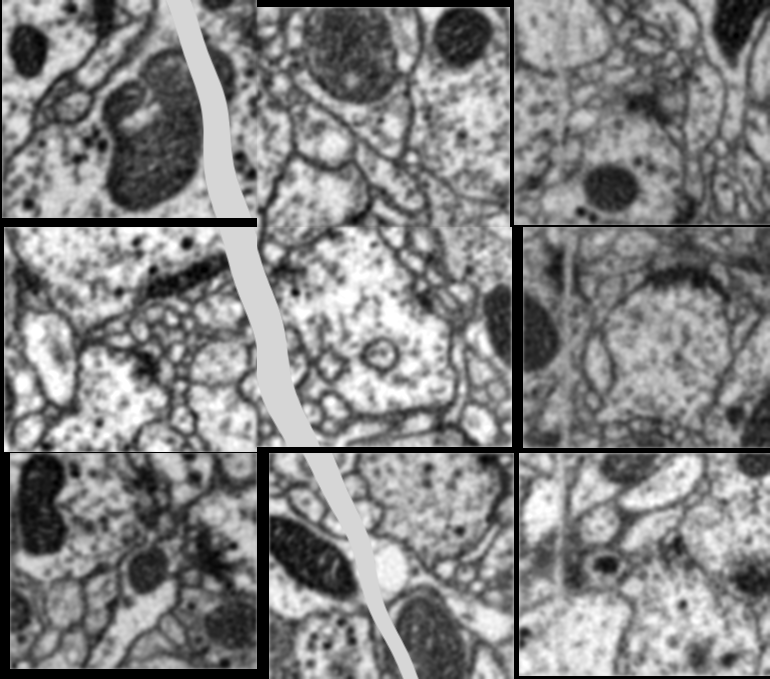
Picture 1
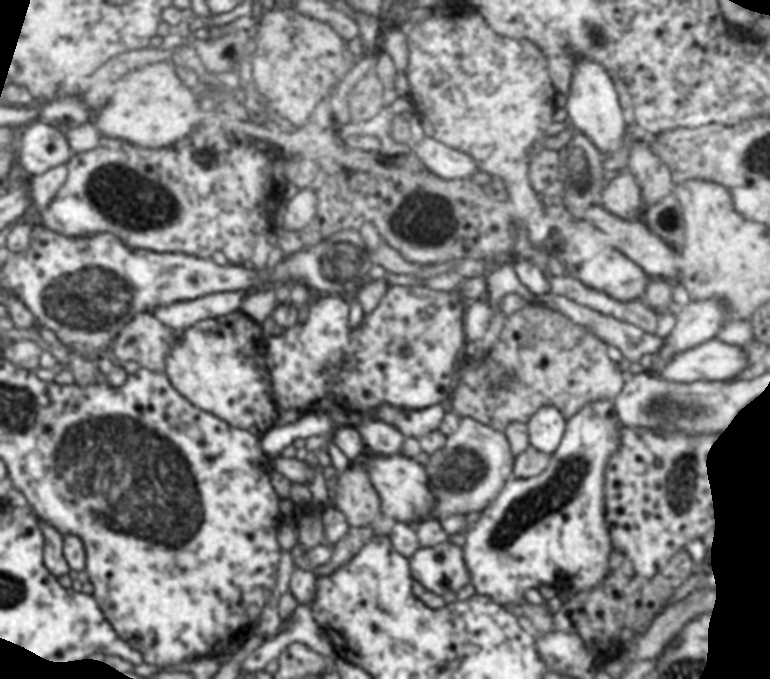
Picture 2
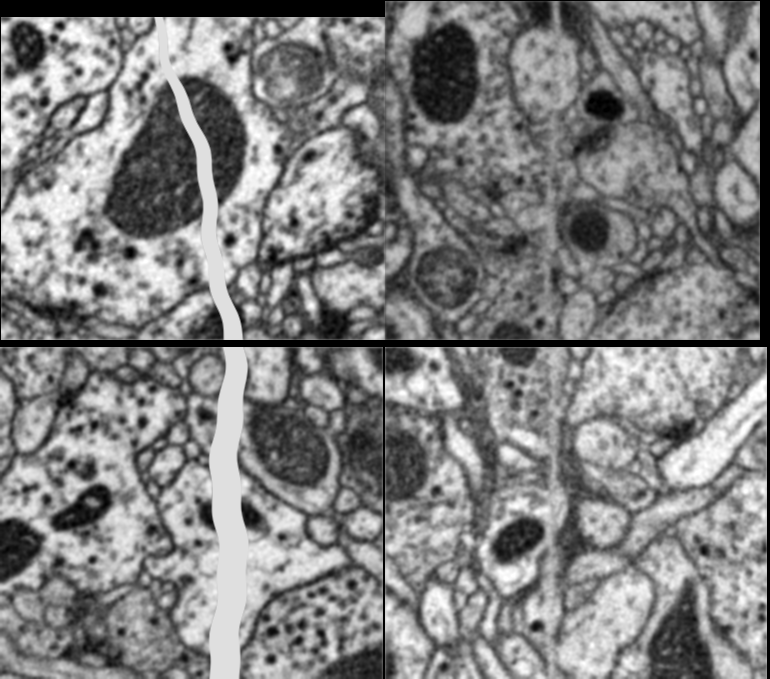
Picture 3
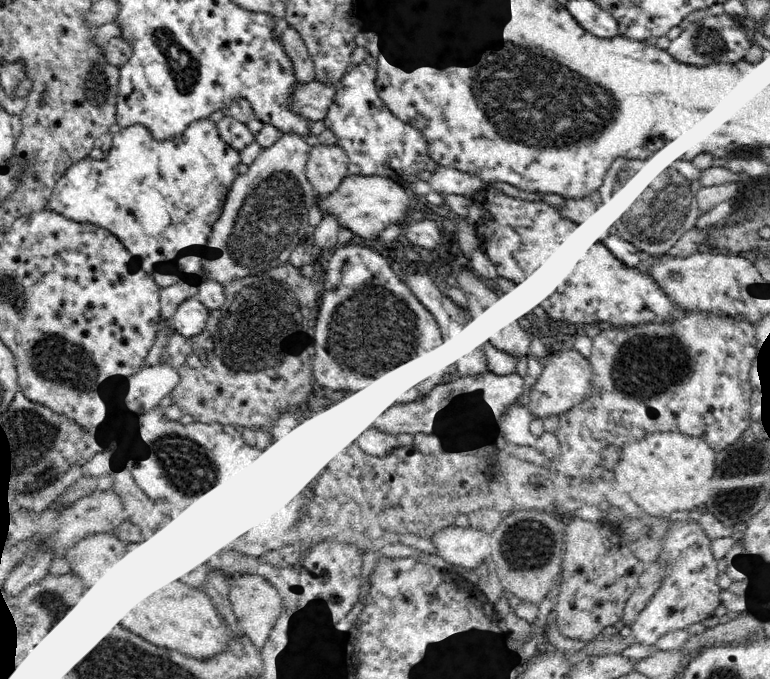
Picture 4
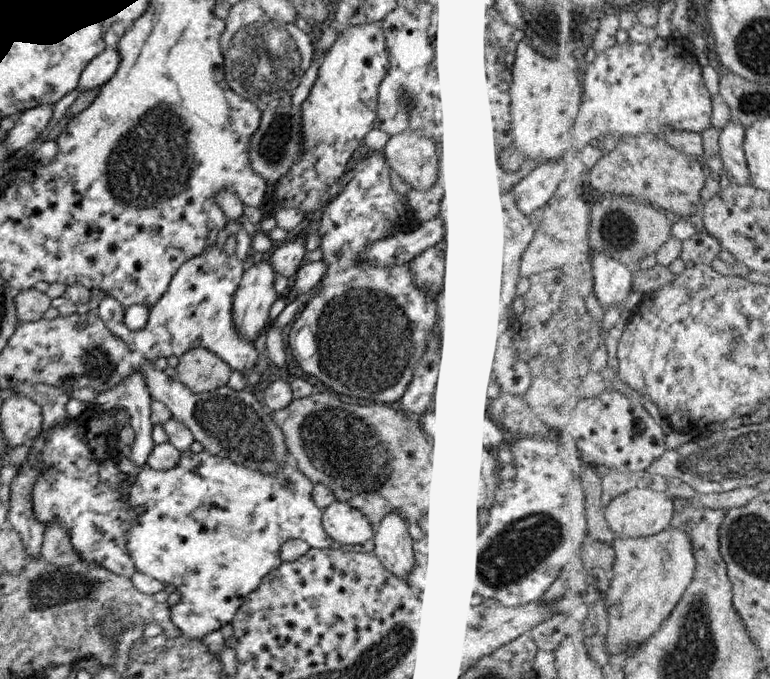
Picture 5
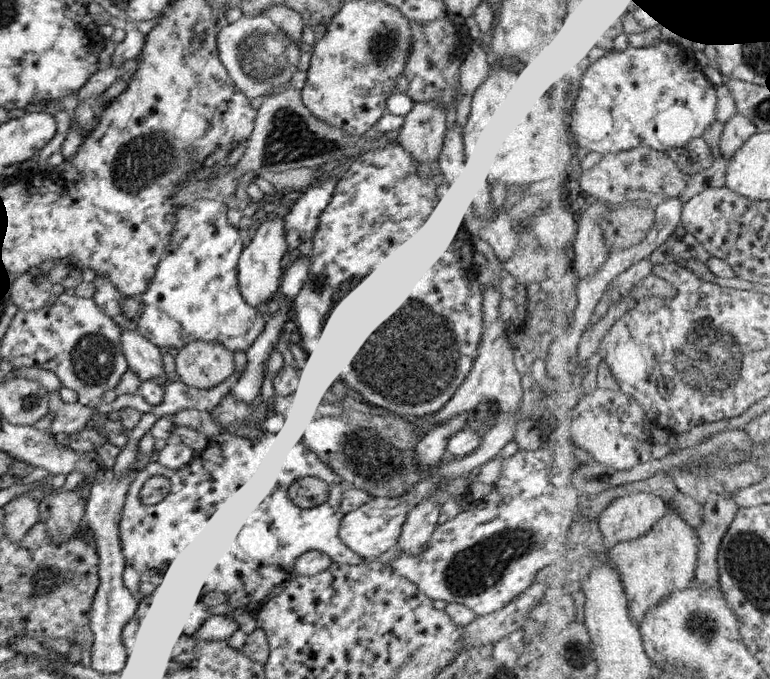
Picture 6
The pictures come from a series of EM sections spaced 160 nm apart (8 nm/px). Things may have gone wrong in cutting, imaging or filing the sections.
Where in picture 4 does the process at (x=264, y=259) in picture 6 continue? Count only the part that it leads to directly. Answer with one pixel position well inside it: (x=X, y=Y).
(x=365, y=205)

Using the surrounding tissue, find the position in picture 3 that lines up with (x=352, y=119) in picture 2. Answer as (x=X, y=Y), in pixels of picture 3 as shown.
(x=586, y=242)

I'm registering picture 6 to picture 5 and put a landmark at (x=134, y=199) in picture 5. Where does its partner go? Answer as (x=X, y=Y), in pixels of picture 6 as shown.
(x=135, y=195)

